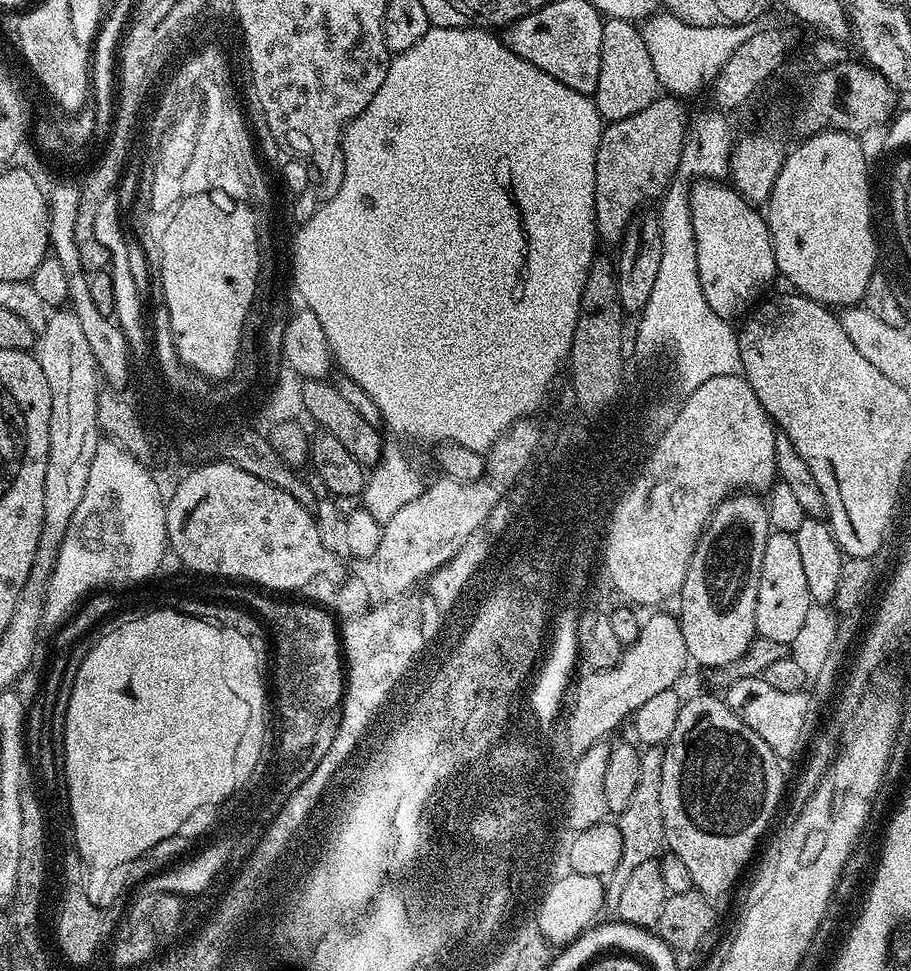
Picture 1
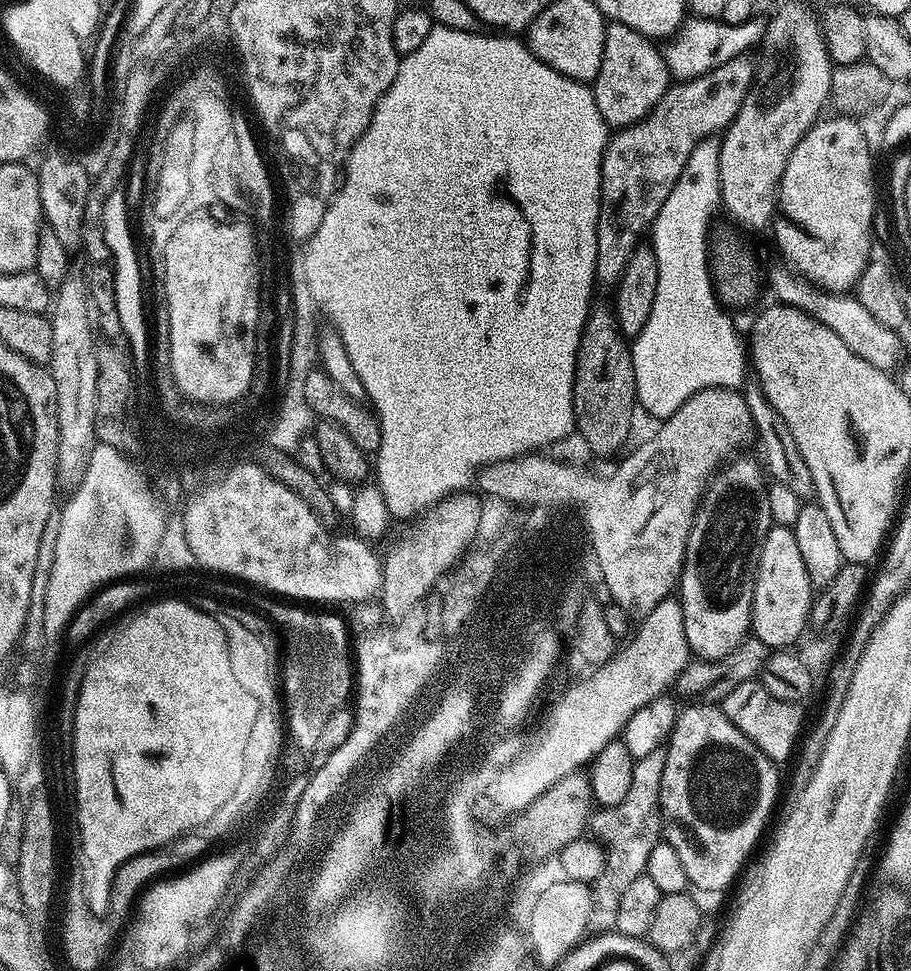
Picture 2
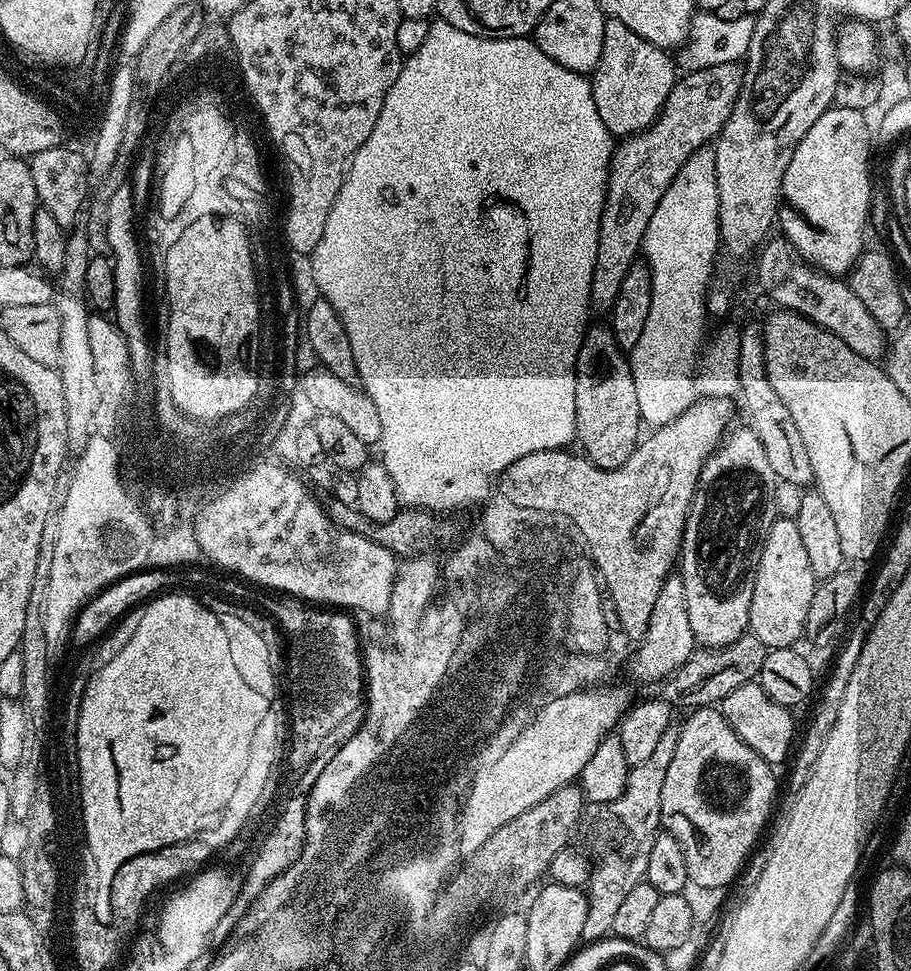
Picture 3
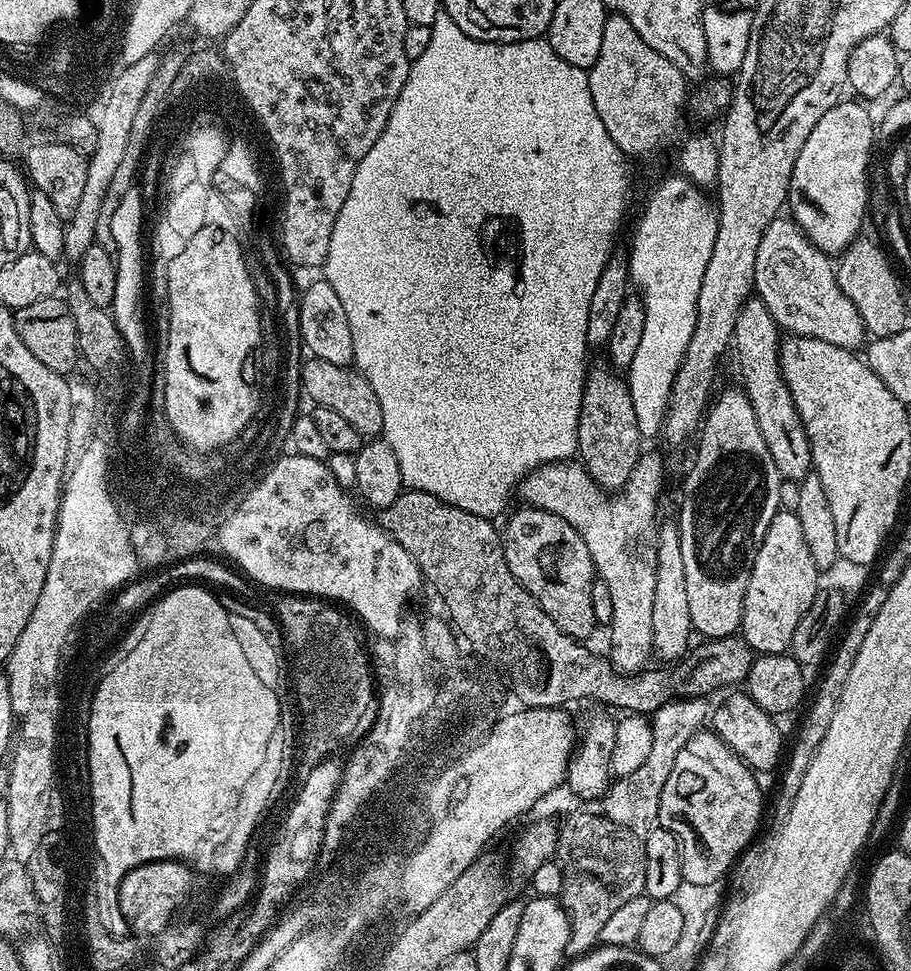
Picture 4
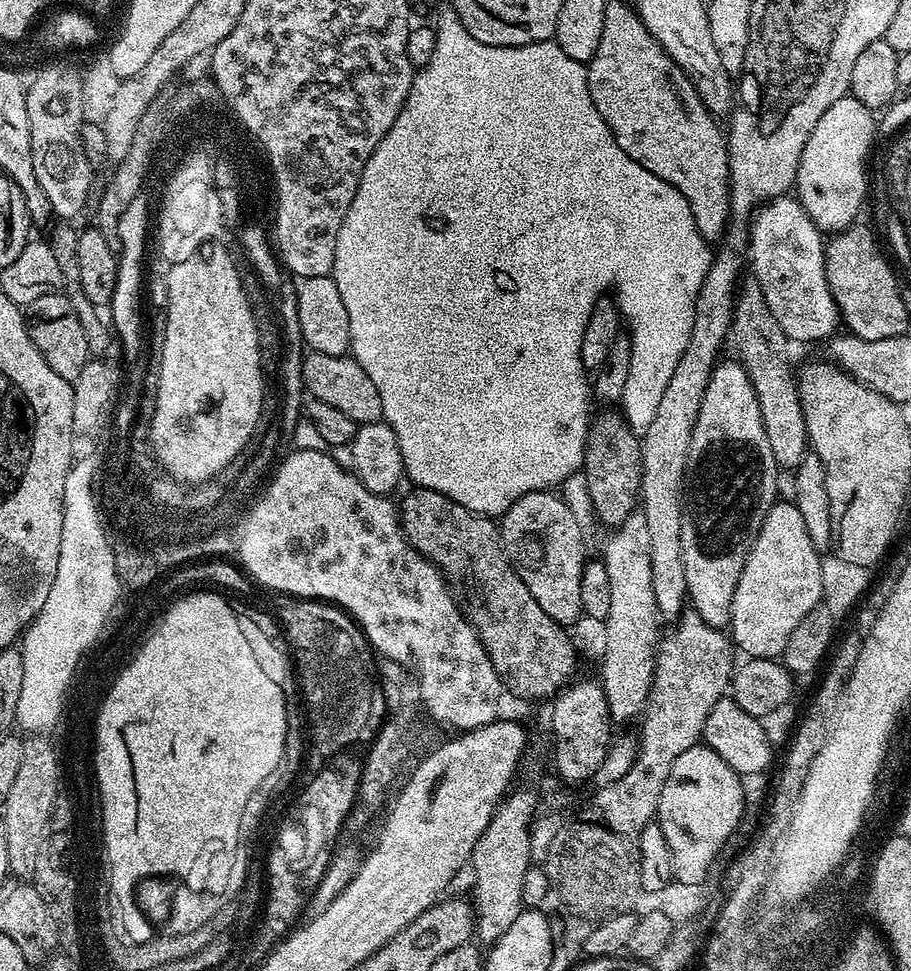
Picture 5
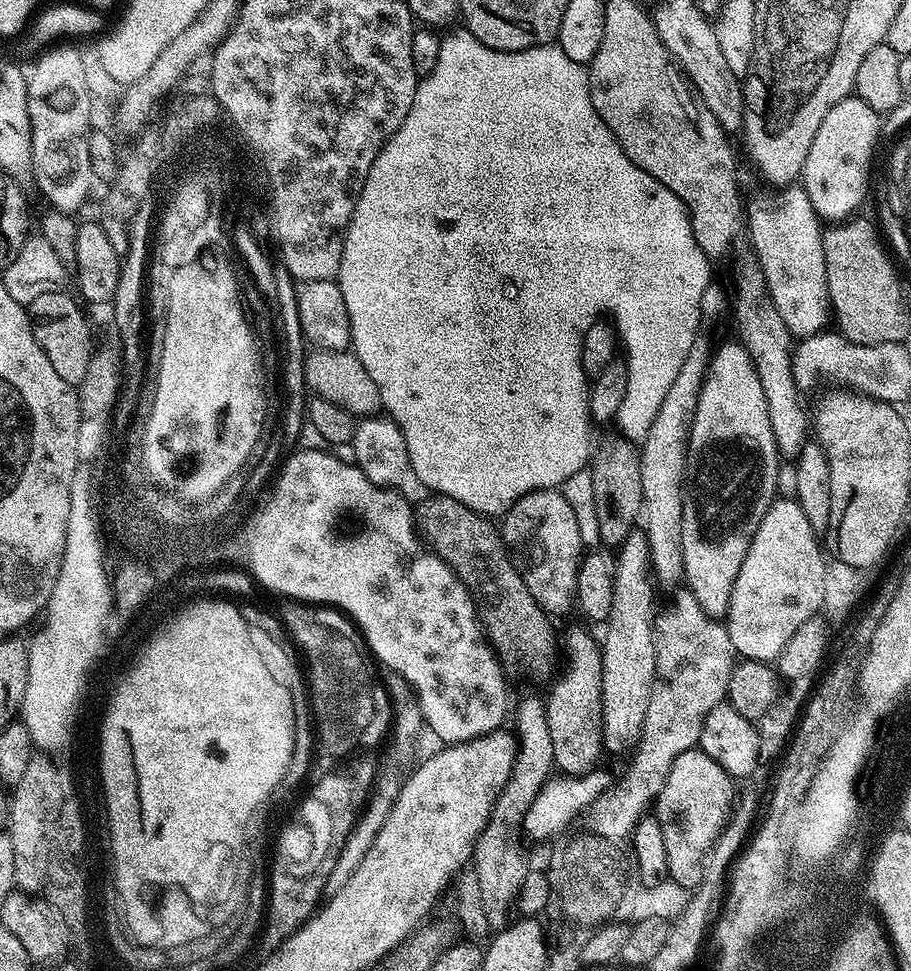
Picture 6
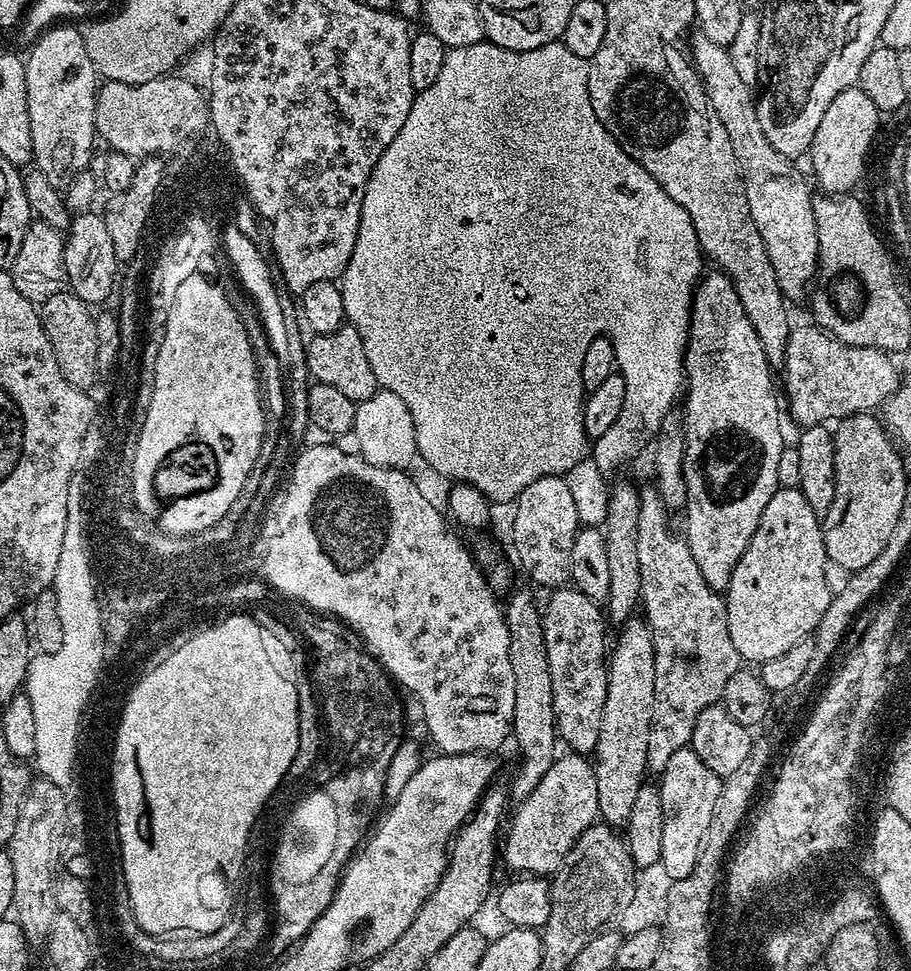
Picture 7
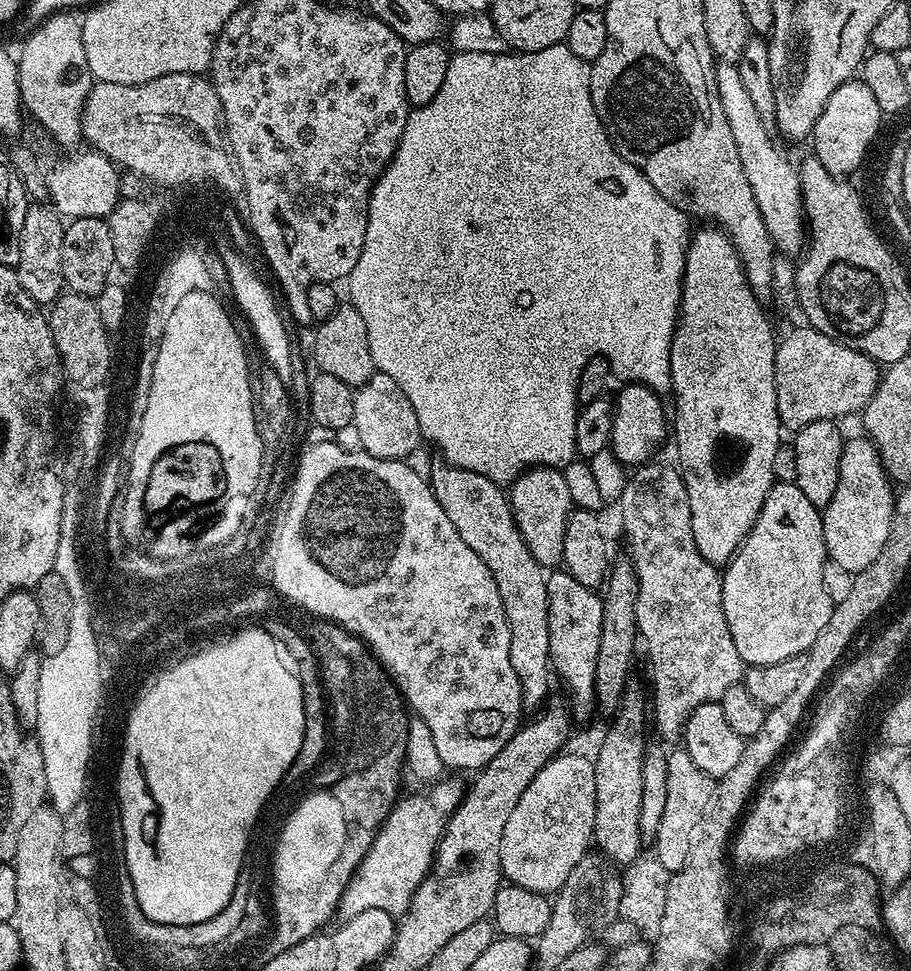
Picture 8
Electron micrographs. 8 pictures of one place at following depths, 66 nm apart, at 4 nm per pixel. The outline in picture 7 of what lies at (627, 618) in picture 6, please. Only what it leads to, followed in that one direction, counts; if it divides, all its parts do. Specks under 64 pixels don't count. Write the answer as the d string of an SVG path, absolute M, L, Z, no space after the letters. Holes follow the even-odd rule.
M633 618L627 620L619 629L620 637L616 640L616 645L611 645L610 655L607 657L608 662L608 689L606 690L606 702L602 710L602 722L598 730L598 742L596 743L596 751L594 753L594 767L596 769L596 785L598 786L598 813L599 819L603 823L613 826L627 825L630 818L630 812L634 810L634 798L638 798L638 790L640 785L645 783L646 773L648 772L648 759L646 758L646 750L650 746L650 718L654 718L654 646L652 645L652 632L648 629L647 623L643 619Z

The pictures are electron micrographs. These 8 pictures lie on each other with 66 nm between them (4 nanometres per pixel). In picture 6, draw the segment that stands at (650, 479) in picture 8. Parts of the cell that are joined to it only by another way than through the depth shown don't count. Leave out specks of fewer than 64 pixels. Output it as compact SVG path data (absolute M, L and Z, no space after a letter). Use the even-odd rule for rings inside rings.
M689 590L676 592L672 601L657 611L654 621L656 681L650 690L650 707L642 726L640 741L631 753L632 762L616 786L638 790L638 806L653 807L656 796L666 786L666 774L678 754L697 747L702 722L714 706L725 703L730 674L738 663L736 647L730 642L727 627L702 608Z

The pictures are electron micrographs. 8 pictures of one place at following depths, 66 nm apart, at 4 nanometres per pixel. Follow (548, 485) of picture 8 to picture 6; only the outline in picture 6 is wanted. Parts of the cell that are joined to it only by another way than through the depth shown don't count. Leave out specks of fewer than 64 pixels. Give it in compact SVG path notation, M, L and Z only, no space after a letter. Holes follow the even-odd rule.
M543 488L527 492L502 517L504 545L514 556L526 590L549 614L564 612L576 596L575 578L578 576L584 544L579 536L577 519L560 490Z

